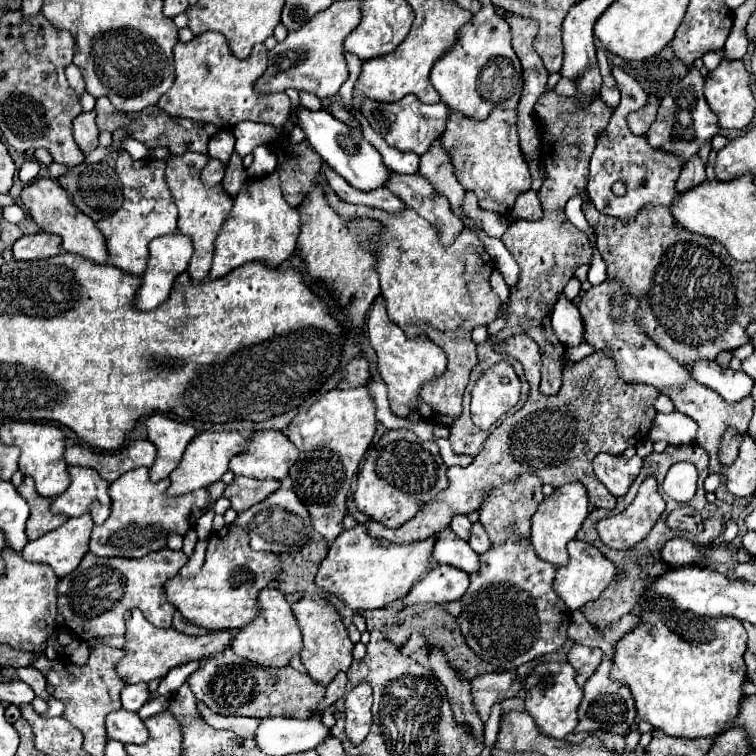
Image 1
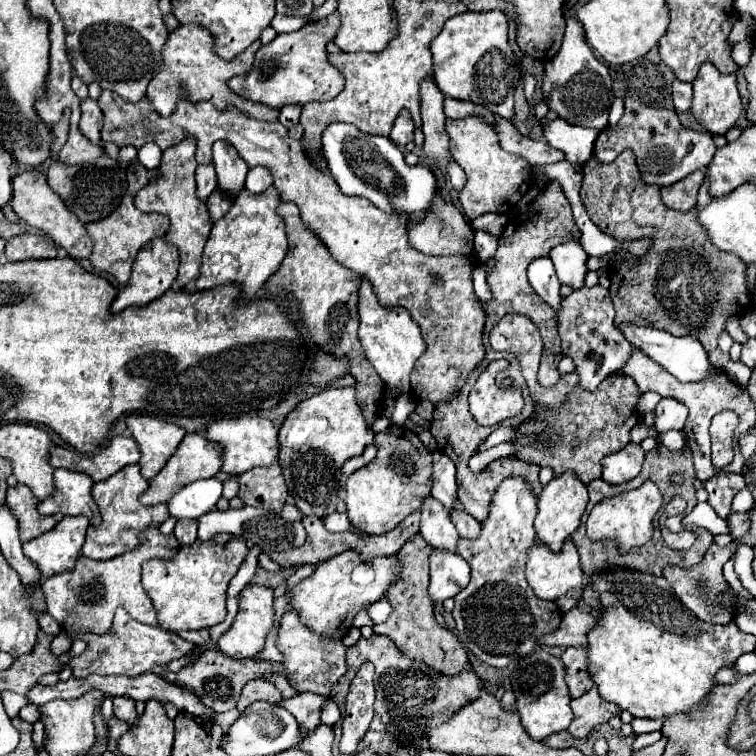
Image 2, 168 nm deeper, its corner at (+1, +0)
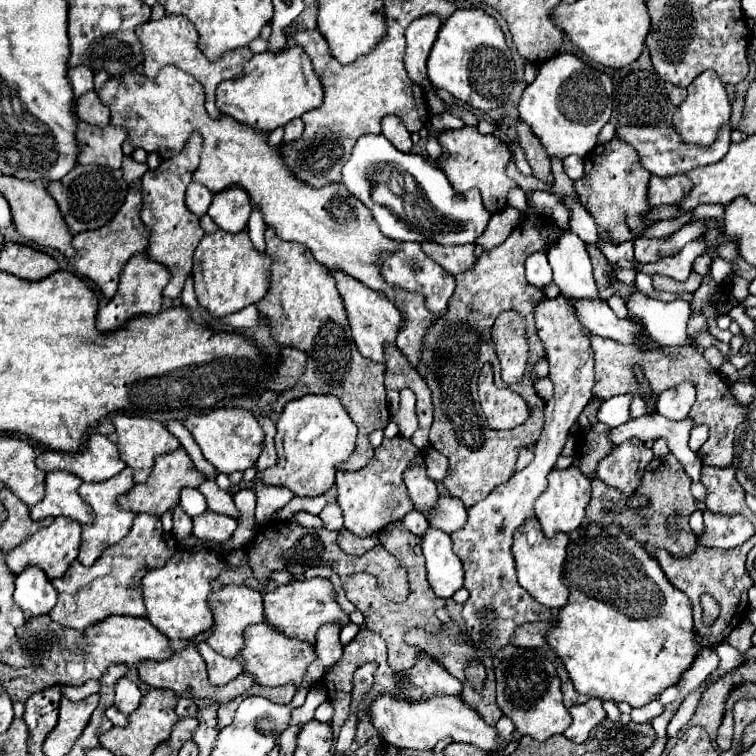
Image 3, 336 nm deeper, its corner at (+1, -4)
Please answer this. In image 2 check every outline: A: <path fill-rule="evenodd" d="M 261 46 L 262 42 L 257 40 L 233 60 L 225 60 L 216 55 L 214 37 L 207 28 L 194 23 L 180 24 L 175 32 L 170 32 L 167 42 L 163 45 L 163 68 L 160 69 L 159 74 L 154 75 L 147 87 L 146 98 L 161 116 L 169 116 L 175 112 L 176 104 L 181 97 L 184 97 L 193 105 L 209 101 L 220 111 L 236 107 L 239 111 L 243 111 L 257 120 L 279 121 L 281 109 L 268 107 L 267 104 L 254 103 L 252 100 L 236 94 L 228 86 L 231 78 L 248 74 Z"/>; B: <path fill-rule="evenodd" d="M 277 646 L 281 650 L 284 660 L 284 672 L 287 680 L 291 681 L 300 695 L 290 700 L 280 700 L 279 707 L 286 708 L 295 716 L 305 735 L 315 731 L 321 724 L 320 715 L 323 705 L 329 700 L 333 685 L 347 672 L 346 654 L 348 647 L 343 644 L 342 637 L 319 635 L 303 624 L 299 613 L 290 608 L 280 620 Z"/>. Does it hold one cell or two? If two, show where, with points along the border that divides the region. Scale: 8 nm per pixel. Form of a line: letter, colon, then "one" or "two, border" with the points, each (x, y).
A: one
B: two, border (300, 693), (311, 692), (328, 697)

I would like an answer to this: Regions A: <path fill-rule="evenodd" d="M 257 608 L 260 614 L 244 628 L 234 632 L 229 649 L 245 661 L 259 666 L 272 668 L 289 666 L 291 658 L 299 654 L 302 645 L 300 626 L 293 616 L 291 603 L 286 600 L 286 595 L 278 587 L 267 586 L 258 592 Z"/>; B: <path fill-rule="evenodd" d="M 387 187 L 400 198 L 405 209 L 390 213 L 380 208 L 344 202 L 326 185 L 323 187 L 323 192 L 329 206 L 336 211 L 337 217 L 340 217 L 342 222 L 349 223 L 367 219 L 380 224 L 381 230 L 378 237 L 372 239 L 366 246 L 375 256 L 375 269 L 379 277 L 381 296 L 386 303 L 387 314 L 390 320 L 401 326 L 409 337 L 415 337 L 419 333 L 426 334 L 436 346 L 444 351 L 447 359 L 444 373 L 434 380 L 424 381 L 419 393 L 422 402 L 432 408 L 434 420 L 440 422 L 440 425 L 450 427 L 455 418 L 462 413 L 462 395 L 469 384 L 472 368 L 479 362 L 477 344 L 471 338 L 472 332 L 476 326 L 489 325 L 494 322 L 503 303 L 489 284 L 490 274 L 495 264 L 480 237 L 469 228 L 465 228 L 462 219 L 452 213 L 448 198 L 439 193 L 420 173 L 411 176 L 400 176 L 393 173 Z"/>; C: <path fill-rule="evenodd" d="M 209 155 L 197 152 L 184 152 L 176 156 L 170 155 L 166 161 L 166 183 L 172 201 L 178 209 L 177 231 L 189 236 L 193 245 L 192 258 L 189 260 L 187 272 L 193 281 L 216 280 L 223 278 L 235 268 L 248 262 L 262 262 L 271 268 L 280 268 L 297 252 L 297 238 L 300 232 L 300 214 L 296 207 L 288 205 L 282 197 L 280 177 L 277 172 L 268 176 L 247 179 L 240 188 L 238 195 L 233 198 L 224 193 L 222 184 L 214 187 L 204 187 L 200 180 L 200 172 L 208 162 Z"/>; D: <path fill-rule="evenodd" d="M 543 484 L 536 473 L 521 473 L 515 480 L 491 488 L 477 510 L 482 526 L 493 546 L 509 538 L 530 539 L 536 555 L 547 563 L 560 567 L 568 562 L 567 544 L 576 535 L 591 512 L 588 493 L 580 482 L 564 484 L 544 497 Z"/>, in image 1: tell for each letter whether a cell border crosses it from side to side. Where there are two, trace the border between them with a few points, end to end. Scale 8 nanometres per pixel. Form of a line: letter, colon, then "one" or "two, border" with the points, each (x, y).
A: one
B: two, border (405, 207), (410, 207), (421, 215), (437, 233), (442, 244), (451, 244), (465, 230)
C: two, border (233, 199), (231, 208), (213, 242), (213, 255), (207, 278)
D: two, border (545, 497), (531, 515), (529, 538)

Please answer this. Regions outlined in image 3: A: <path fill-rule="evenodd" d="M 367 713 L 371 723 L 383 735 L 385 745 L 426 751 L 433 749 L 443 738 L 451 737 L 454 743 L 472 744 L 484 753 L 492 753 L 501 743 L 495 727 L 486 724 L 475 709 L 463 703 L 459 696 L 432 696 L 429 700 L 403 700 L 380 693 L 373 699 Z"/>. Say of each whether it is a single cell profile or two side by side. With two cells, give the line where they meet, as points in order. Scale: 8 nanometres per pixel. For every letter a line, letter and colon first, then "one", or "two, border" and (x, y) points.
A: one

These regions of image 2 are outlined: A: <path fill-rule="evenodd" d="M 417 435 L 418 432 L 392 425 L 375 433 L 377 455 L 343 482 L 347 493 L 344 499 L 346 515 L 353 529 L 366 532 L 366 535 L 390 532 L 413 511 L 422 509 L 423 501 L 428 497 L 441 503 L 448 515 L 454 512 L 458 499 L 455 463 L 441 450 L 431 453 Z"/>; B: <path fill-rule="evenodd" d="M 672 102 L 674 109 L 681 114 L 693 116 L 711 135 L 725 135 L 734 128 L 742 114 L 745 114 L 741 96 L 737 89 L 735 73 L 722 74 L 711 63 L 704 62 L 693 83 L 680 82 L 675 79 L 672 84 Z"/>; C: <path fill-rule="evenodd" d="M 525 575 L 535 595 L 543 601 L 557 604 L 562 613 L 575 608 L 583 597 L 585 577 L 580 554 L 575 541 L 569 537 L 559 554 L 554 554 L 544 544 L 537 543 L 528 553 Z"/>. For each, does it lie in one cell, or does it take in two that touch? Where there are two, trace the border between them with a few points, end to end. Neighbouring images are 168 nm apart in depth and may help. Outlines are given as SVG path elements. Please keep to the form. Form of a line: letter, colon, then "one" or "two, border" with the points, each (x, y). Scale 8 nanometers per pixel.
A: two, border (434, 454), (431, 469), (431, 478), (433, 480), (430, 490), (431, 496)
B: two, border (692, 83), (690, 106), (692, 115)
C: one

